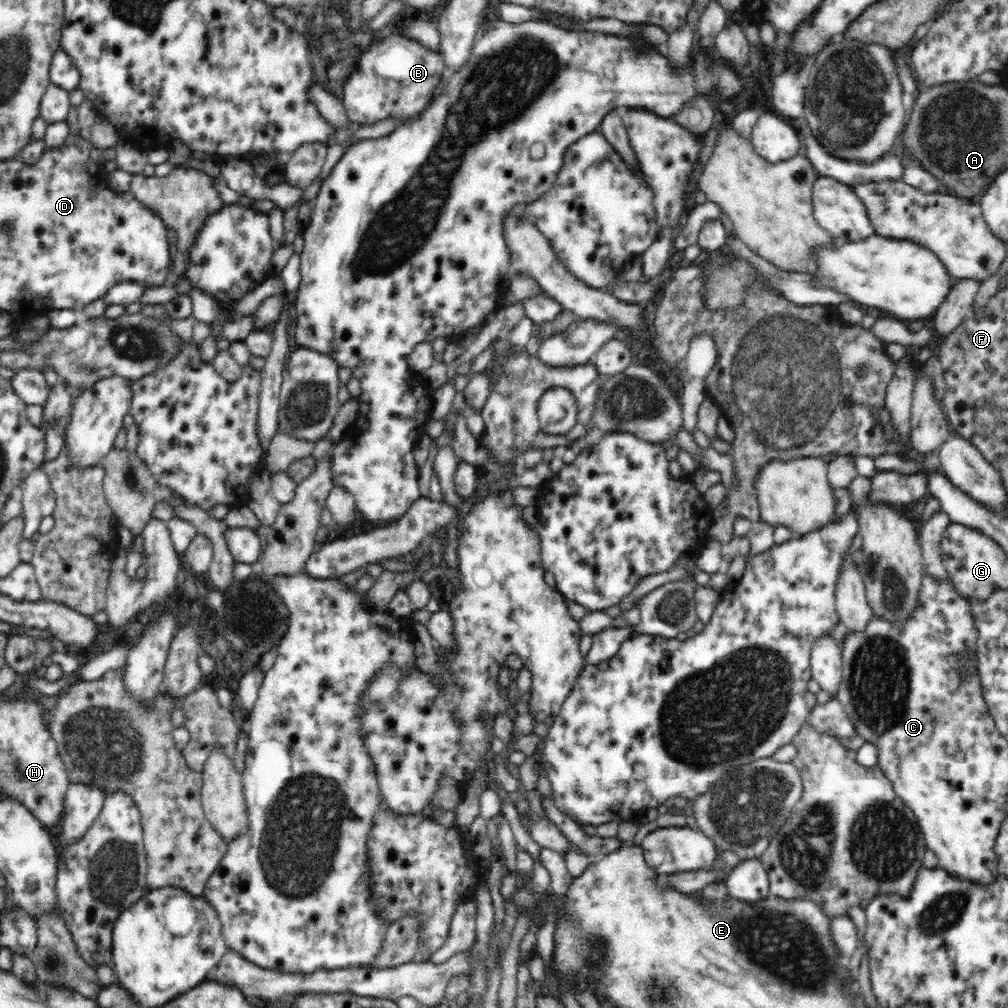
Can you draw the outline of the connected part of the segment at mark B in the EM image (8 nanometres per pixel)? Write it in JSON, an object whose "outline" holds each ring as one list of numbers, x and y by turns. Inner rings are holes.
{"outline":[[392,33,383,43,373,43,356,62,354,69,350,71,344,84,343,96,341,99,347,117,352,123,361,125,374,124,380,120,391,118,401,123,408,118,417,116,427,108,435,96,435,90,442,78,442,71,445,68,443,56,420,45,420,42,408,39,404,35]]}

